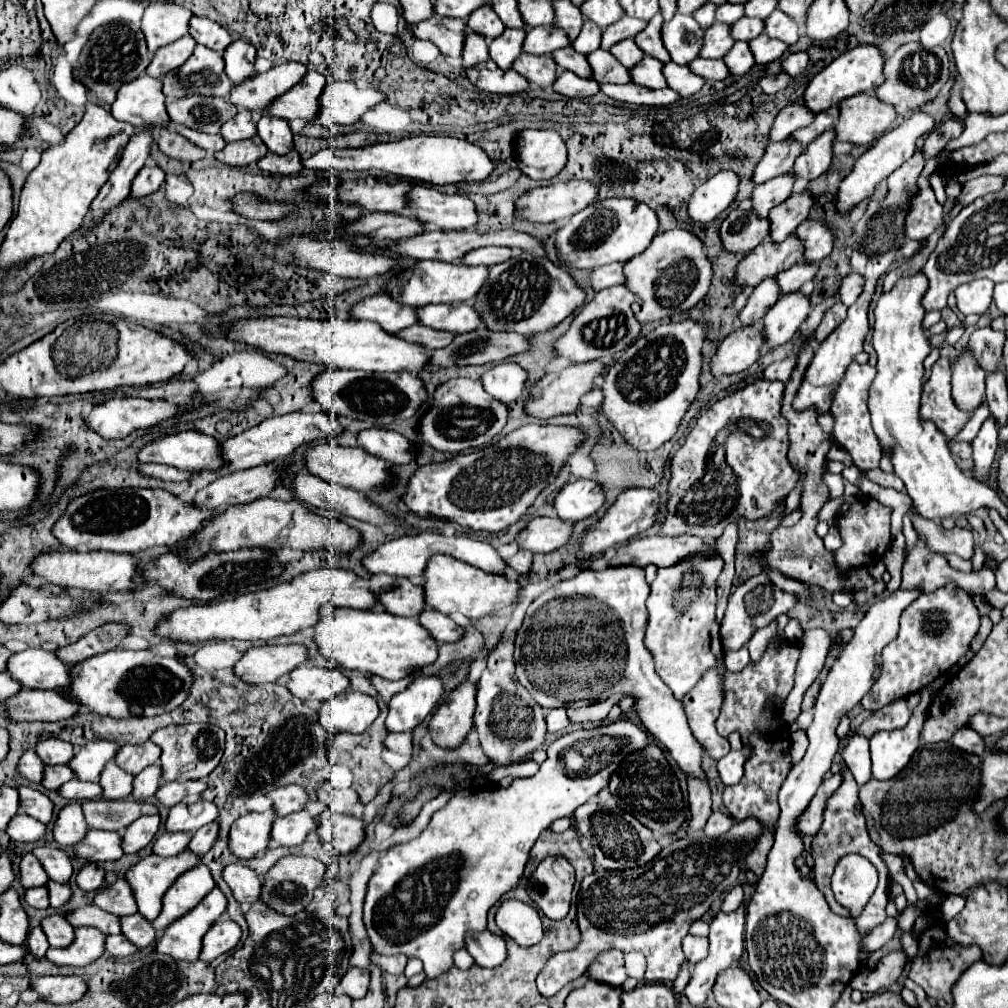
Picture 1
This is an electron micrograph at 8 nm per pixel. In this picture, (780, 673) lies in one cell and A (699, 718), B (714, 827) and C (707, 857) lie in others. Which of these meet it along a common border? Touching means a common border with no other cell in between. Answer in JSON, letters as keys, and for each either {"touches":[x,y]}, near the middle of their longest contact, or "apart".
{"A":{"touches":[720,712]},"B":{"touches":[730,816]},"C":{"touches":[757,837]}}

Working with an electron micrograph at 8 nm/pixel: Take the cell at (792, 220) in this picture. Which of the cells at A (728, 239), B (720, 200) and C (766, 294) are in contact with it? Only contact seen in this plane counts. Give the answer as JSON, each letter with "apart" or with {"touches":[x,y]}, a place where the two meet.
{"A":{"touches":[770,226]},"B":"apart","C":"apart"}

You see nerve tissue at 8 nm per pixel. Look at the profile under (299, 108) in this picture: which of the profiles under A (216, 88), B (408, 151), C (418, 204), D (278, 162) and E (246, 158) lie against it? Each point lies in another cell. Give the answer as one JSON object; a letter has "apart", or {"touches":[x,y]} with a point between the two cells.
{"A":"apart","B":"apart","C":"apart","D":"apart","E":"apart"}

